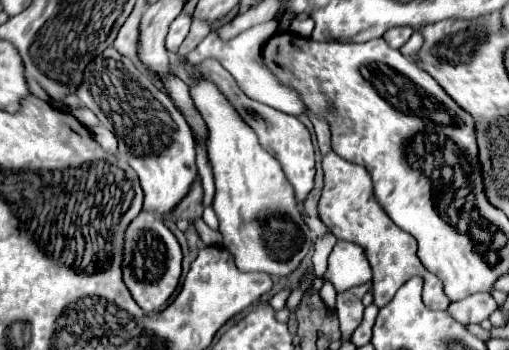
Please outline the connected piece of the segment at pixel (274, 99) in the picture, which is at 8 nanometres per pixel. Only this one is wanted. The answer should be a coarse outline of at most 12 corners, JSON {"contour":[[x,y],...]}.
{"contour":[[254,26],[229,40],[211,34],[187,56],[215,58],[251,100],[291,116],[303,112],[293,90],[257,66],[278,27]]}

